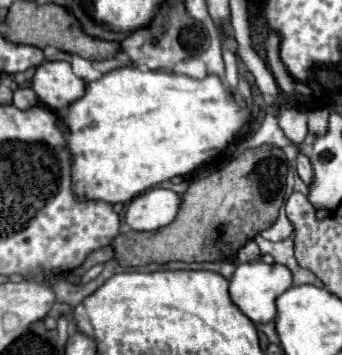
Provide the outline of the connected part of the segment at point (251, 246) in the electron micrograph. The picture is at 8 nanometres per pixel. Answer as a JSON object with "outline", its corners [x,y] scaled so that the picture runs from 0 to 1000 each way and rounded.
{"outline":[[[725,676],[702,704],[696,704],[696,732],[702,738],[743,738],[754,721],[760,721],[760,704],[754,704],[754,687],[743,676]]]}

